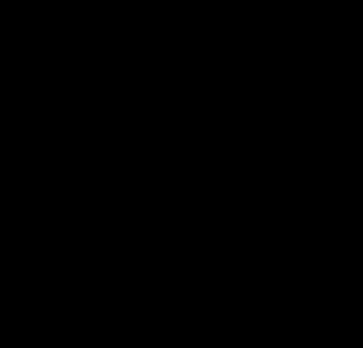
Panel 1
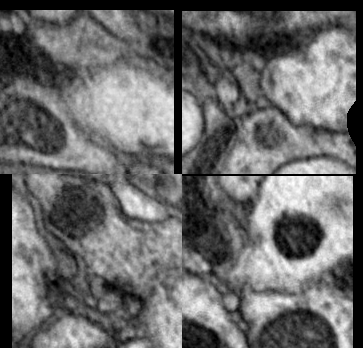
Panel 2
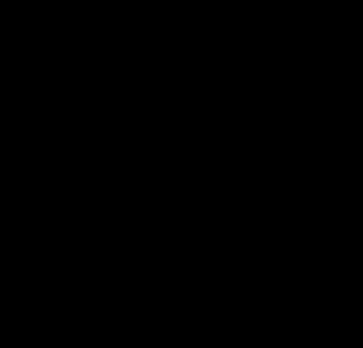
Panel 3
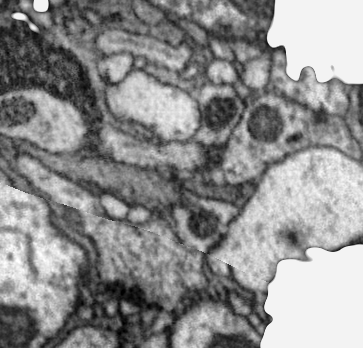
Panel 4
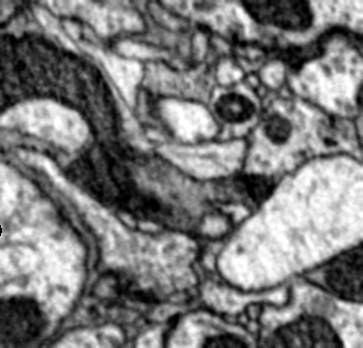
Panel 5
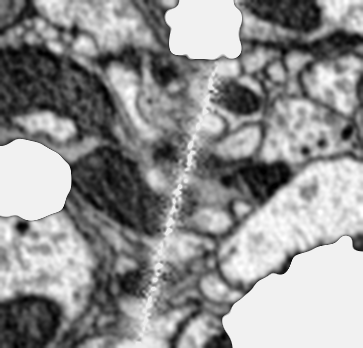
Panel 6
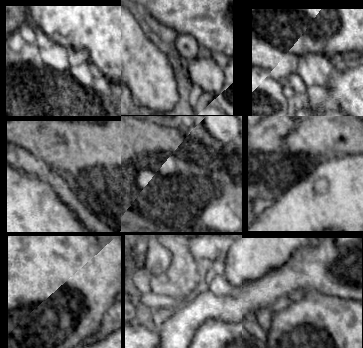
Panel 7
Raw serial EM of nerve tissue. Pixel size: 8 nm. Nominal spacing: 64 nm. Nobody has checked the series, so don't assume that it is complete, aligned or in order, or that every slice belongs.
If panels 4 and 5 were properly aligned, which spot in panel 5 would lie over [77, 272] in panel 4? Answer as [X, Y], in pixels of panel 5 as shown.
[66, 269]

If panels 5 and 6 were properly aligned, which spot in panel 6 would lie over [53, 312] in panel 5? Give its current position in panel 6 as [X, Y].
[52, 317]

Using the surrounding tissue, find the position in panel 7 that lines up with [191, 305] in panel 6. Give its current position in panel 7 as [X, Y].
[202, 303]

